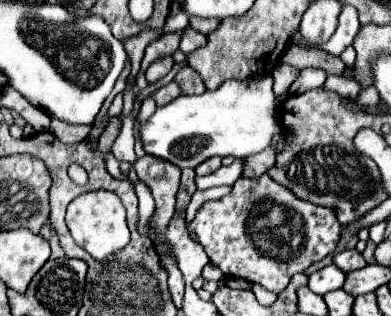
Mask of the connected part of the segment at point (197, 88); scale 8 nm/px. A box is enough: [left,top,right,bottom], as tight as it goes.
[174,68,204,94]

